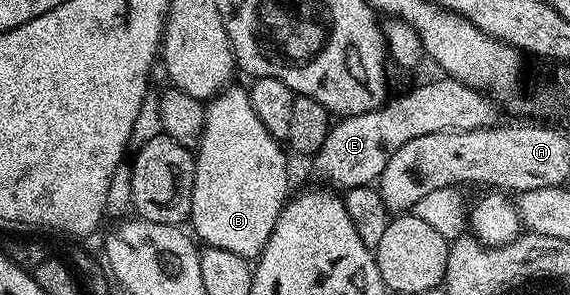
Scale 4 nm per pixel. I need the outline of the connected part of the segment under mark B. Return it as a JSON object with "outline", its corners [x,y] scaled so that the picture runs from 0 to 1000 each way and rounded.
{"outline":[[[404,288],[365,339],[353,478],[342,512],[339,664],[330,753],[339,756],[337,793],[360,837],[398,844],[398,858],[412,858],[419,871],[444,885],[468,831],[475,776],[482,776],[482,749],[489,749],[489,722],[509,671],[507,553],[500,542],[502,515],[495,488],[482,464],[475,464],[475,451],[461,437],[461,410],[447,397],[435,305],[428,292],[416,292]]]}

